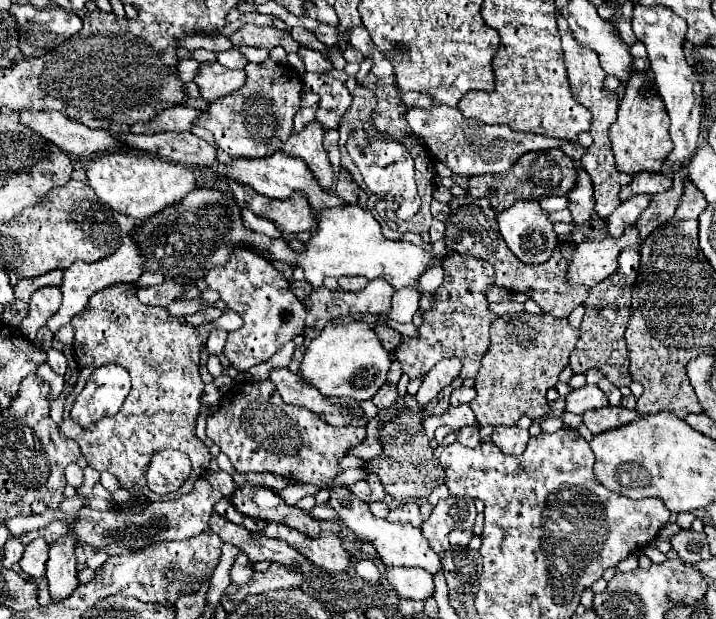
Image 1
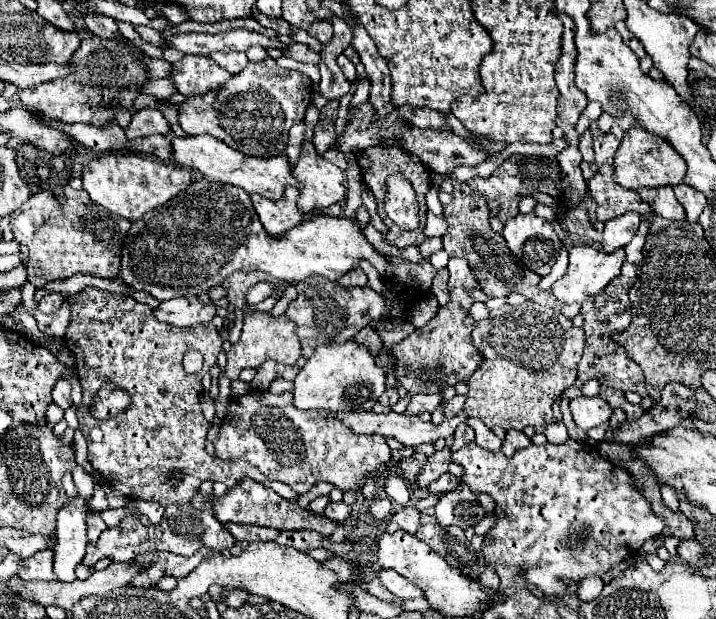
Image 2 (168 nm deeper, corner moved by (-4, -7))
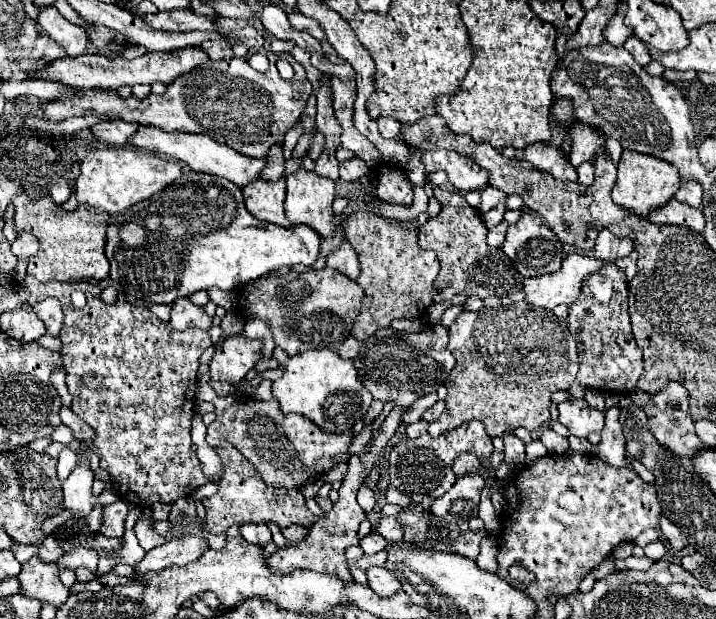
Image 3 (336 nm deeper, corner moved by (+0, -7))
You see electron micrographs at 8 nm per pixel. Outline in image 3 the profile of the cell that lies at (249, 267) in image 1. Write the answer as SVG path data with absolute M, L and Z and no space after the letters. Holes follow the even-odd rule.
M233 335L223 341L211 363L209 363L209 375L213 381L227 381L227 383L239 383L247 371L251 371L261 357L261 341L245 339L243 335Z

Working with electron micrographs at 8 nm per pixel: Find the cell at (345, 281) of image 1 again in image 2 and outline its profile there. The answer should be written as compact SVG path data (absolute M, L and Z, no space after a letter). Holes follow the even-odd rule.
M353 269L353 273L347 273L337 283L341 287L367 287L367 275L361 269Z

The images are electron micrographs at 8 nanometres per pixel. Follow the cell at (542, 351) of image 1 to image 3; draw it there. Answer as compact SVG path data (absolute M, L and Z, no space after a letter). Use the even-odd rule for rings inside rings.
M525 301L461 313L449 327L447 349L453 353L457 363L445 379L445 387L449 393L445 399L445 411L439 417L439 425L443 431L449 431L471 419L477 419L485 425L489 437L503 437L517 427L533 431L547 423L551 419L551 395L555 391L565 391L571 387L579 365L577 345L567 329L567 323L557 319L553 311L533 309L533 305L525 305Z

